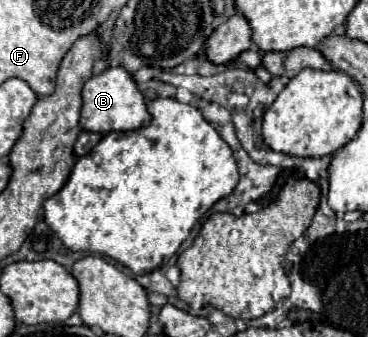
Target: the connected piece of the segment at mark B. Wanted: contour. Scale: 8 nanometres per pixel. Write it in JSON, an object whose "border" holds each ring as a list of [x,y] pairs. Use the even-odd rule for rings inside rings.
{"border":[[[107,67],[103,73],[93,75],[85,85],[83,85],[83,107],[81,107],[81,119],[79,127],[83,131],[91,133],[111,133],[111,131],[135,131],[145,127],[151,121],[151,115],[147,113],[147,105],[143,95],[139,93],[133,77],[123,71],[123,67]]]}

